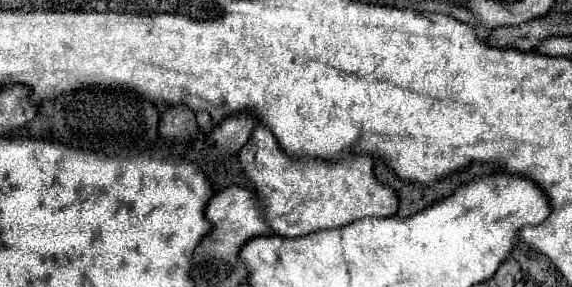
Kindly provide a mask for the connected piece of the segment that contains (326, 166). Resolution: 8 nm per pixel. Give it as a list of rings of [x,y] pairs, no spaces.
[[[259,123],[239,151],[239,163],[255,185],[271,229],[287,239],[297,239],[321,229],[345,227],[363,217],[391,217],[399,209],[393,189],[381,185],[373,175],[373,157],[369,153],[349,155],[335,163],[291,157],[283,153],[269,127]]]

